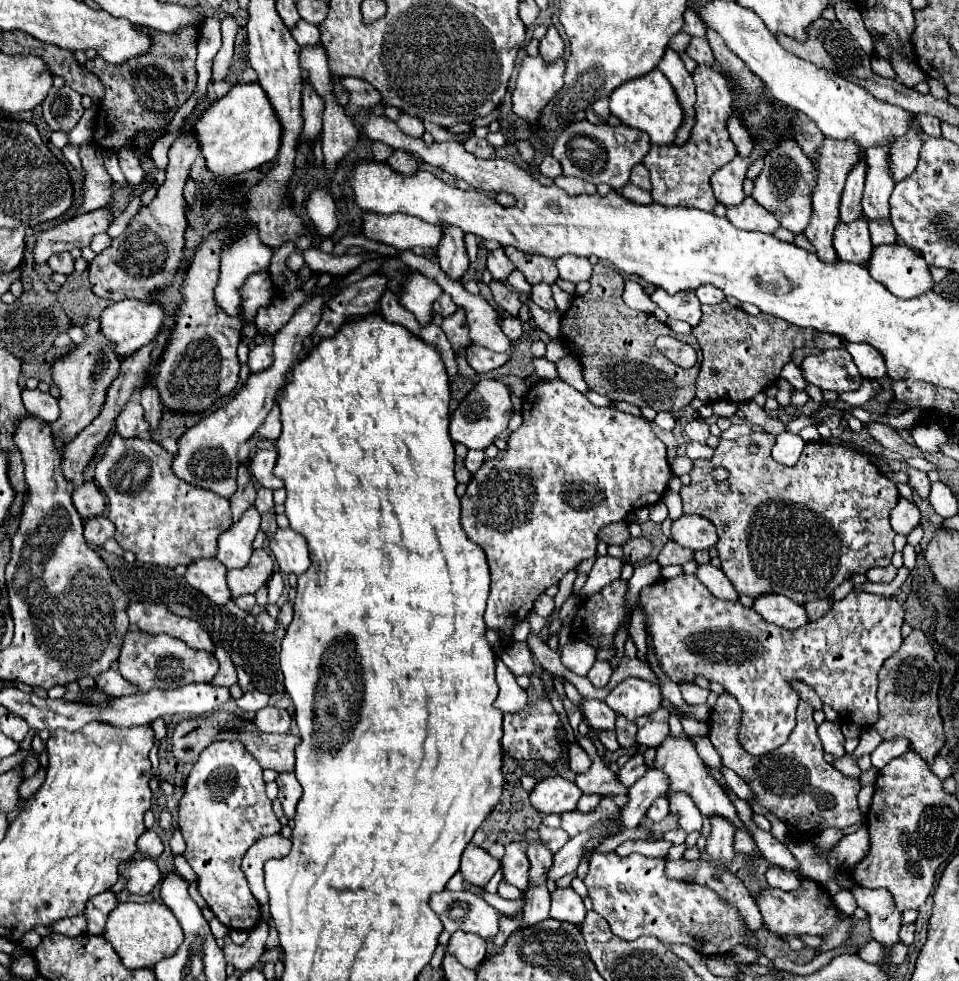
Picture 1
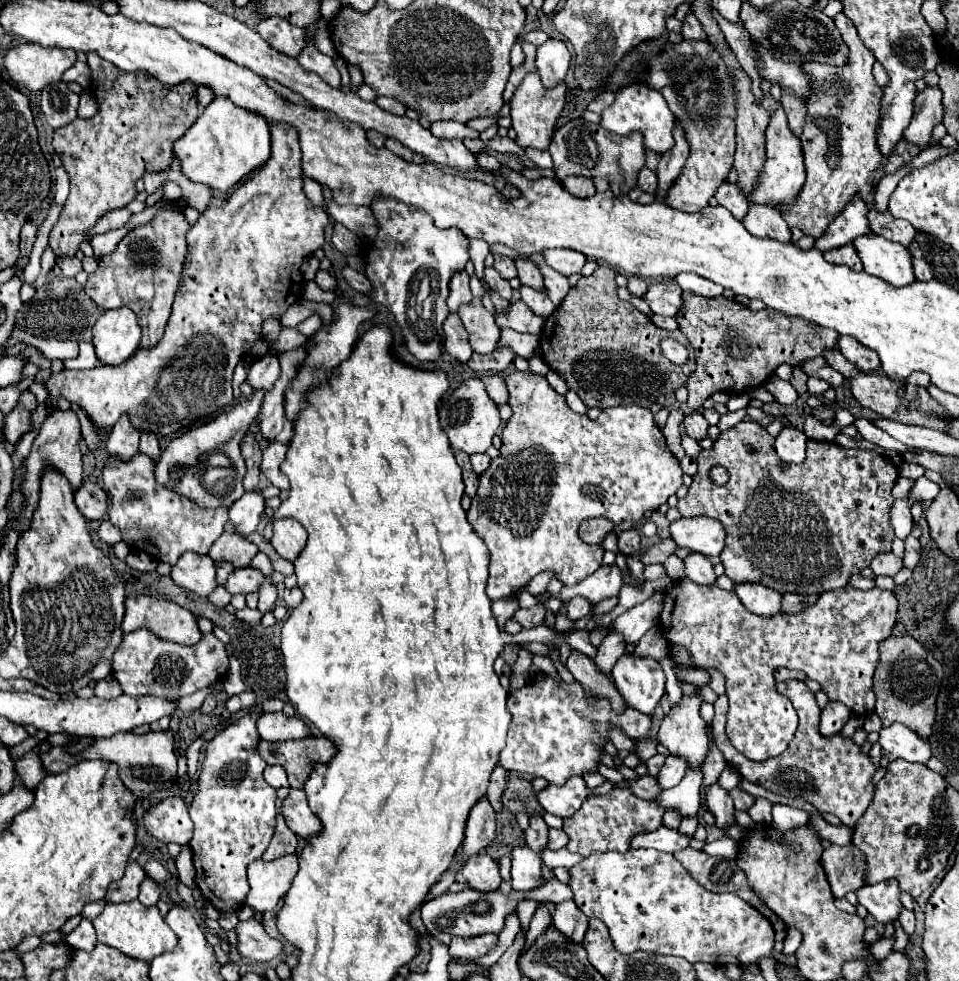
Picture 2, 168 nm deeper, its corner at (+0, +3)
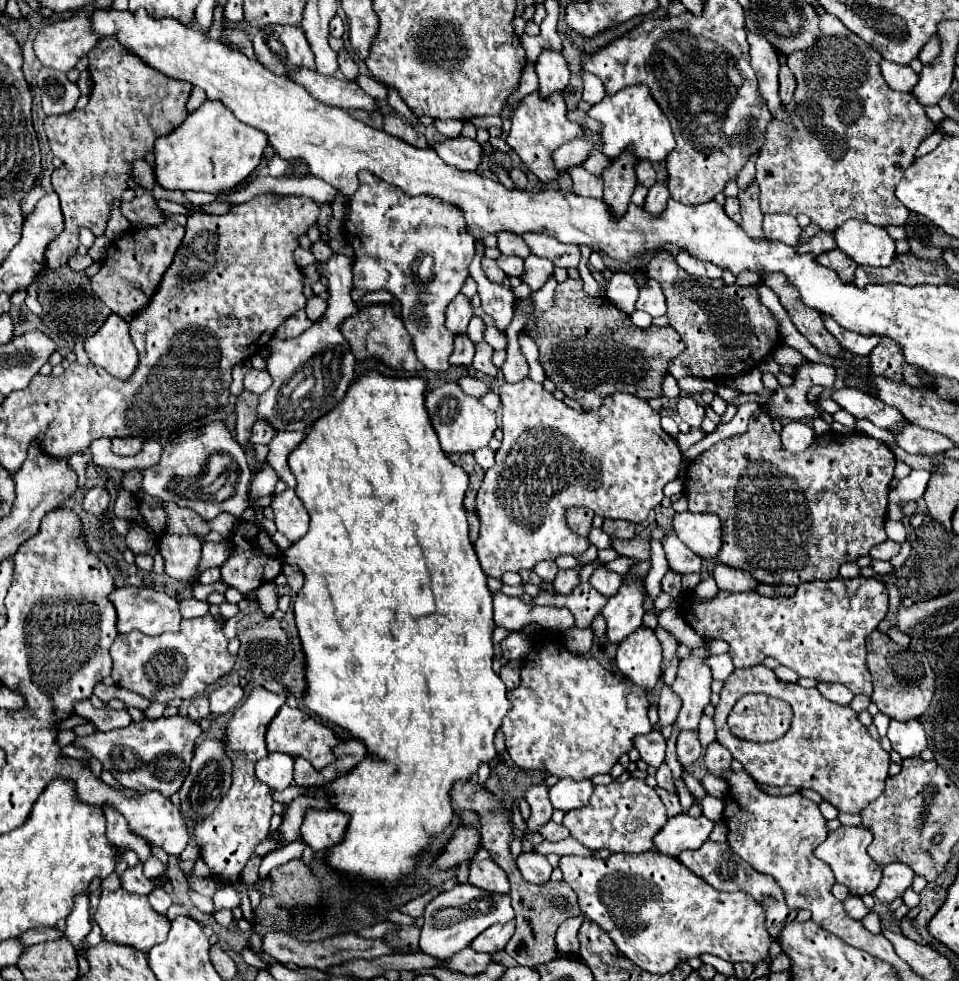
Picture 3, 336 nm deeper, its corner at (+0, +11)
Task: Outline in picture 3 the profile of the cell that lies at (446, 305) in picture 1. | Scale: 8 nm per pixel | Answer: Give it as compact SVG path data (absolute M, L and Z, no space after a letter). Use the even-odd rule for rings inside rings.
M457 335L455 337L455 351L451 355L451 365L471 365L475 353L475 345L469 341L467 335Z

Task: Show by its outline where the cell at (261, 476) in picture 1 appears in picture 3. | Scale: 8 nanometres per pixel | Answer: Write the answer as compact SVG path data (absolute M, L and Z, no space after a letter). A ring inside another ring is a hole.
M277 433L273 437L273 441L269 443L269 455L267 455L267 463L277 471L279 479L283 479L291 489L295 489L295 477L287 465L287 457L289 453L305 439L307 433Z

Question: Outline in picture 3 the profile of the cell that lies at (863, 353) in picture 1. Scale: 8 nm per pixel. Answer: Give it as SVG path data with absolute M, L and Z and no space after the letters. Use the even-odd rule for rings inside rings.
M825 317L825 329L837 339L837 343L841 343L841 347L849 353L855 355L869 355L873 351L873 347L877 345L877 341L881 337L871 335L871 337L861 337L859 333L853 333L849 329L843 329L841 325L837 325L837 321L833 321L831 317Z

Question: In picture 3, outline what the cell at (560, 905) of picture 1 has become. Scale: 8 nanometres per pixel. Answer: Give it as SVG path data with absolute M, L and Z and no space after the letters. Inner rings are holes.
M583 915L581 917L571 917L567 921L563 921L557 929L557 949L561 953L571 953L571 955L577 955L579 953L579 939L577 939L577 929L579 925L583 923Z

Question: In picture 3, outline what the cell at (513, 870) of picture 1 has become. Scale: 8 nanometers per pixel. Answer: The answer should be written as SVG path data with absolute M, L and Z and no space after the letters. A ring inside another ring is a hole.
M521 853L517 857L517 865L519 865L519 871L525 877L525 881L547 883L551 879L553 867L549 865L545 855L539 855L539 853Z

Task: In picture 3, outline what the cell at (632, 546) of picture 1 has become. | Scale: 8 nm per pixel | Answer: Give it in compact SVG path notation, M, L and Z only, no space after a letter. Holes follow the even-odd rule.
M603 519L601 527L607 535L617 537L617 539L631 539L635 537L635 525L629 521L615 521L615 519Z

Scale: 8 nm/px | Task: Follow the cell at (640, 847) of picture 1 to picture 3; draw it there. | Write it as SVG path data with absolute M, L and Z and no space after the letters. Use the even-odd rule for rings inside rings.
M685 813L671 817L655 835L655 849L671 857L679 857L679 853L687 849L697 851L705 841L709 841L713 825L715 823L703 815L697 819L687 817Z

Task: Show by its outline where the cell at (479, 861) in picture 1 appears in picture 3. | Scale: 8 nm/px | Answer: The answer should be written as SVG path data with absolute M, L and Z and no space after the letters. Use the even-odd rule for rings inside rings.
M473 859L469 883L489 893L509 893L507 875L491 859Z

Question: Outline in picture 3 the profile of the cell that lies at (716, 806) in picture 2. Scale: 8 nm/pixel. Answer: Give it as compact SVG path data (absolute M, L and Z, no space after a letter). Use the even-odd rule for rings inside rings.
M711 741L707 745L707 749L705 749L705 765L707 765L711 775L721 777L725 771L731 769L731 761L733 761L733 755L719 741Z

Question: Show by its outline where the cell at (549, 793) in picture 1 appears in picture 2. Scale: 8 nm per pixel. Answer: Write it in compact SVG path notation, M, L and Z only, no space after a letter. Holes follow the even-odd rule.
M571 777L571 781L565 785L547 785L541 793L537 793L537 799L547 813L565 819L571 817L575 811L579 811L587 795L589 789L583 777Z

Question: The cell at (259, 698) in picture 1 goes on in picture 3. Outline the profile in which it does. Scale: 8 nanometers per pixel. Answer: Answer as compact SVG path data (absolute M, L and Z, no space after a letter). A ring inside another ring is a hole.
M223 685L211 691L209 703L211 703L211 715L225 715L231 709L237 707L237 703L243 699L243 689L237 685Z

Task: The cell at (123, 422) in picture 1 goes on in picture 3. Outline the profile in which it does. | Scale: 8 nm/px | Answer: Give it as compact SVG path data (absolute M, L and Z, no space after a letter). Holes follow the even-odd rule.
M125 437L125 439L113 439L113 453L121 455L121 457L129 457L129 455L137 455L143 447L143 441L139 437Z

